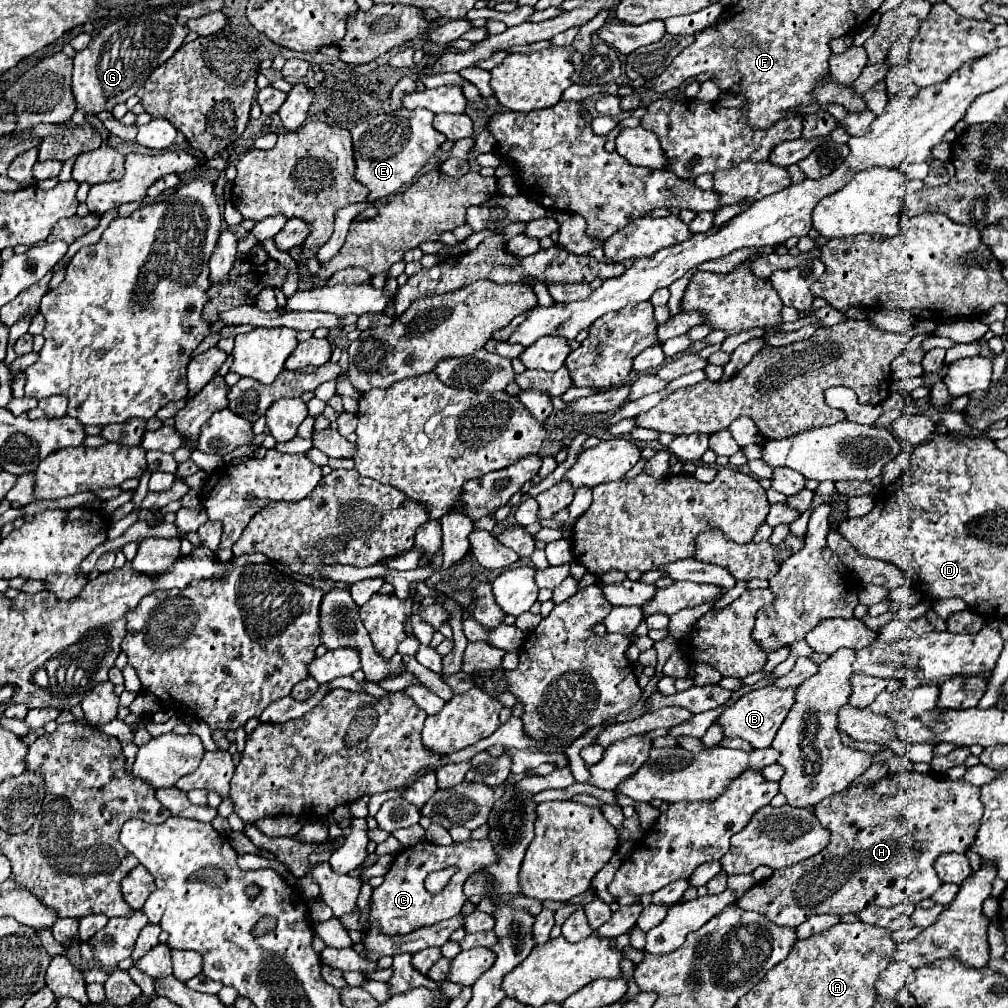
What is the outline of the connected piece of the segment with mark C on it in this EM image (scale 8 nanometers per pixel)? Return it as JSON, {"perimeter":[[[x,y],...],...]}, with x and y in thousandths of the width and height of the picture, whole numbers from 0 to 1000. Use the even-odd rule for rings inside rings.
{"perimeter":[[[468,833],[468,835],[450,835],[444,839],[435,839],[431,835],[417,835],[409,841],[401,841],[399,845],[393,847],[389,861],[383,865],[381,875],[369,883],[367,889],[367,913],[375,913],[377,923],[385,929],[391,927],[405,927],[409,923],[415,923],[419,919],[429,919],[435,917],[437,913],[448,911],[452,907],[456,907],[458,899],[460,899],[460,887],[458,887],[458,879],[462,875],[462,871],[474,863],[480,863],[482,859],[494,857],[494,847],[490,843],[490,837],[486,833]],[[442,859],[452,859],[454,865],[448,869],[446,877],[435,885],[435,887],[427,887],[421,881],[421,873],[429,863],[438,863]]]}

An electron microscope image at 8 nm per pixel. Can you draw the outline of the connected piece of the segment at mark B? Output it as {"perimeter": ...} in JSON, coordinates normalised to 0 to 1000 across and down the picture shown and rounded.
{"perimeter":[[[760,681],[754,685],[746,685],[738,690],[734,690],[726,700],[722,700],[716,710],[708,716],[716,722],[720,732],[736,732],[740,736],[744,736],[748,742],[760,742],[766,738],[774,718],[778,716],[784,700],[788,698],[788,683],[782,685],[774,685],[768,681]]]}

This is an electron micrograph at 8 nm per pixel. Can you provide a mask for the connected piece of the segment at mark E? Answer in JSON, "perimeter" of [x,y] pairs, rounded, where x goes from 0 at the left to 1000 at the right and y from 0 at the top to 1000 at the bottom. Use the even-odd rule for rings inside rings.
{"perimeter":[[[393,109],[389,113],[375,113],[367,121],[351,125],[351,157],[353,157],[353,177],[365,185],[365,200],[385,196],[395,192],[405,185],[421,167],[421,163],[435,153],[437,145],[442,141],[442,135],[431,127],[431,113],[427,109]]]}

